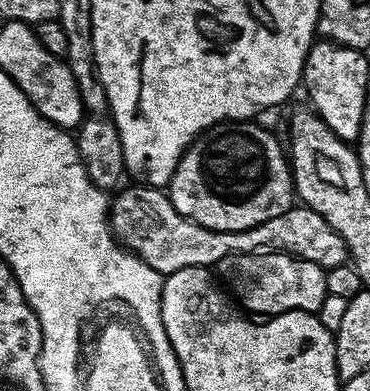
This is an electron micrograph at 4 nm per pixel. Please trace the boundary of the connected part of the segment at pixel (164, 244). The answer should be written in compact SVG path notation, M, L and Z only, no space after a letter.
M123 187L117 193L119 196L110 200L110 231L126 251L139 256L144 263L152 266L152 270L161 272L163 277L171 276L181 268L217 266L225 256L263 250L287 252L297 260L319 264L323 270L338 268L342 263L347 263L346 243L311 208L292 206L284 214L280 214L280 218L268 218L268 222L260 222L260 226L255 228L243 232L217 232L184 218L184 214L180 214L176 206L172 206L169 195L163 189L134 187L138 188Z

